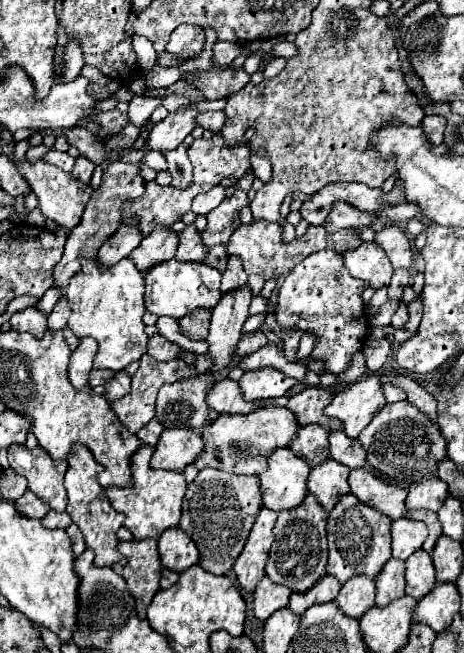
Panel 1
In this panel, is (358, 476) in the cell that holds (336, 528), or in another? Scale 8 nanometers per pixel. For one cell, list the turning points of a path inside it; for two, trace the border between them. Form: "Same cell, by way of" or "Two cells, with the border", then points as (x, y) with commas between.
Two cells, with the border (350, 492), (359, 501), (362, 501), (369, 507), (373, 507), (373, 509), (377, 509), (377, 511), (381, 511), (383, 515), (392, 520)

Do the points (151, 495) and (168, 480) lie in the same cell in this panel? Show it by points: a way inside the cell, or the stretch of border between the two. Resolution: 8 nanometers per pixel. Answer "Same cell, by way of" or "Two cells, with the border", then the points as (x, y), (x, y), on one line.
Same cell, by way of (159, 485)

